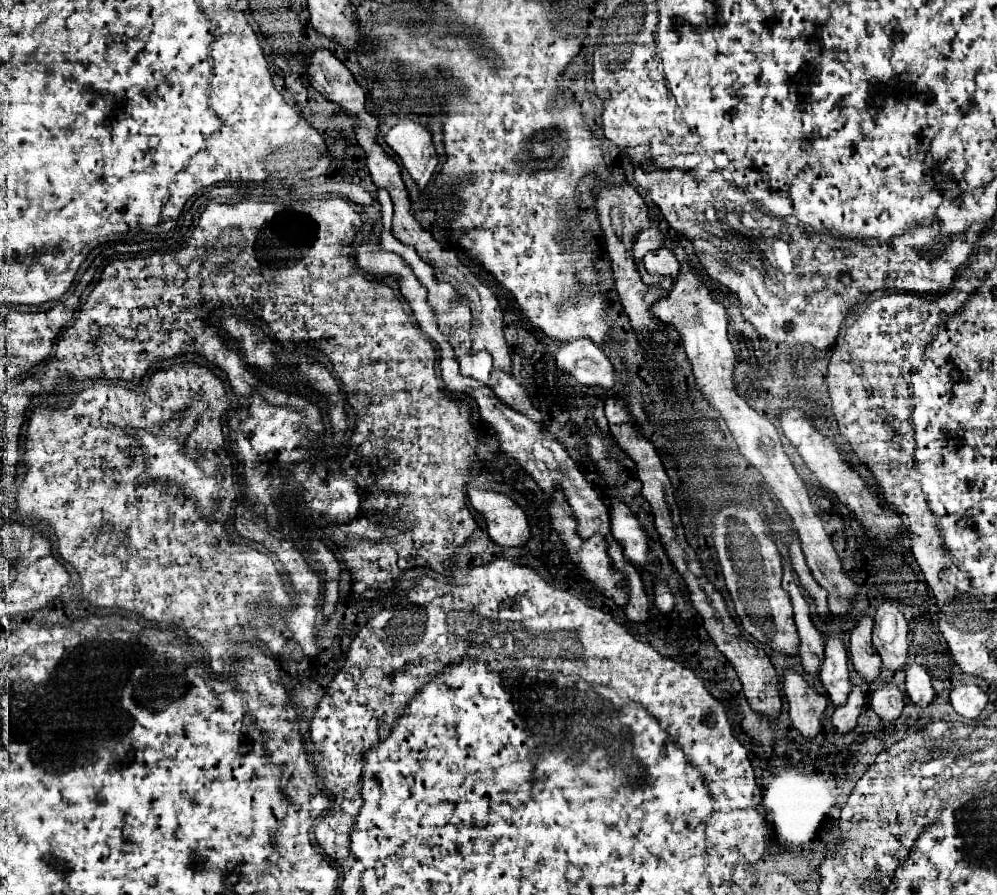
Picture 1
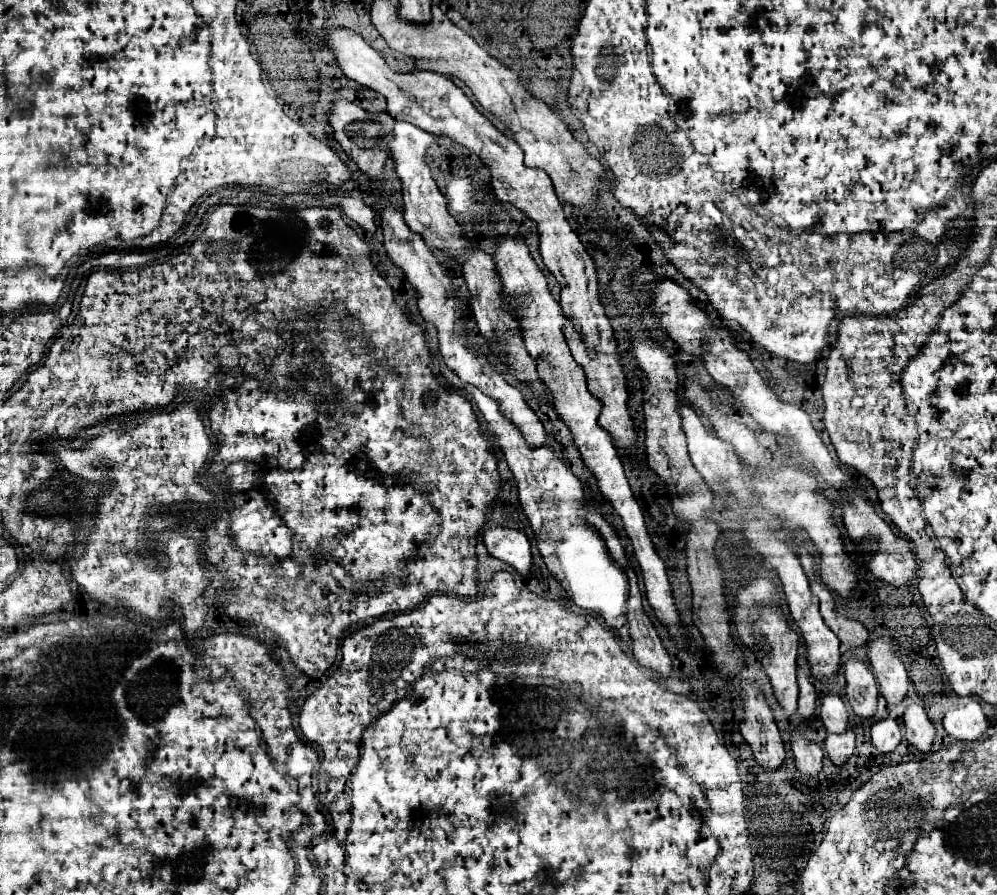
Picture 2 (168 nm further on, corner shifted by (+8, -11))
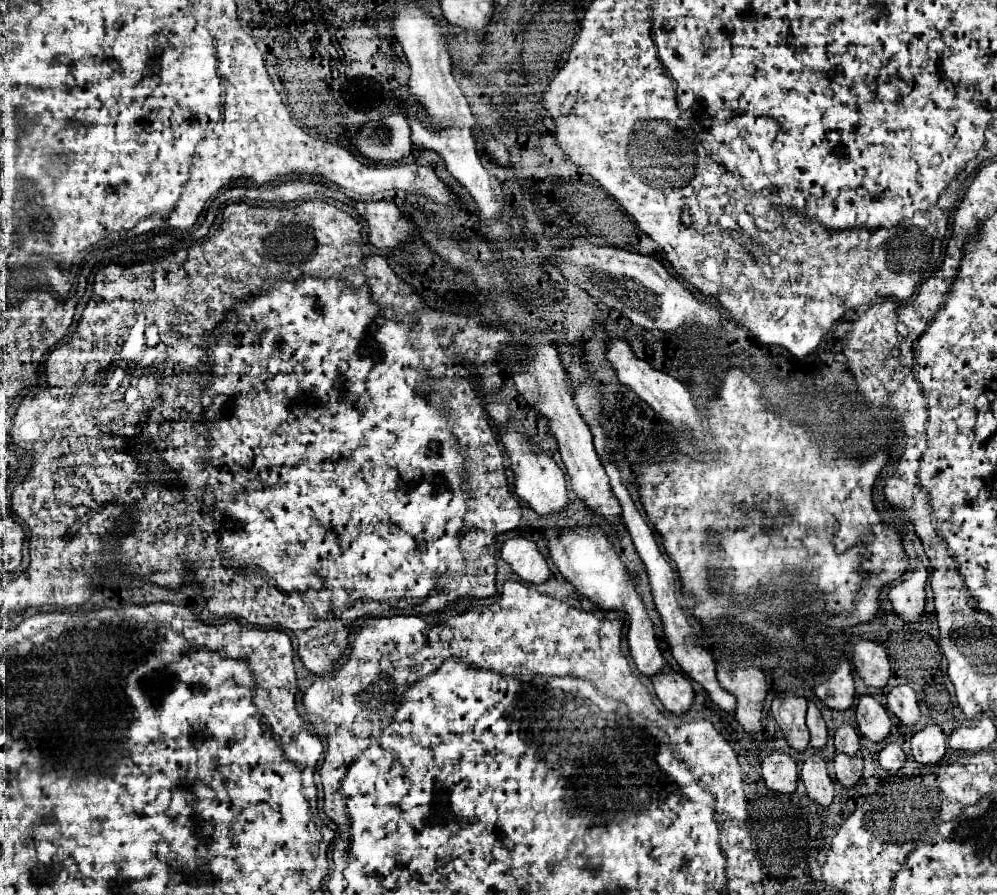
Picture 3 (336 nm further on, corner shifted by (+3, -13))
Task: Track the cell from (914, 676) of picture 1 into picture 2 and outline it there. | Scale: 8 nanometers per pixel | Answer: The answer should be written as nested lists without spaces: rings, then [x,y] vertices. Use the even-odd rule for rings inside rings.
[[[909,704],[903,714],[905,738],[921,752],[931,750],[931,742],[935,740],[935,728],[929,722],[921,704]]]

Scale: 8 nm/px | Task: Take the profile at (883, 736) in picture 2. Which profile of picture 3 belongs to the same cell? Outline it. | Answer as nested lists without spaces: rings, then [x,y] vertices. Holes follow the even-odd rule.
[[[888,744],[888,746],[878,754],[878,762],[880,762],[880,766],[882,766],[884,770],[896,772],[896,770],[900,770],[900,768],[904,766],[906,754],[904,754],[904,750],[902,750],[900,744]]]

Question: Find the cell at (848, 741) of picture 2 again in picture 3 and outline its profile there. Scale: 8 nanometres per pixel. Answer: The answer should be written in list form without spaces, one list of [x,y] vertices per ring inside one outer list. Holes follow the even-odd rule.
[[[836,754],[834,758],[834,772],[836,780],[844,784],[846,788],[854,786],[862,778],[862,756],[846,756],[846,754]]]

